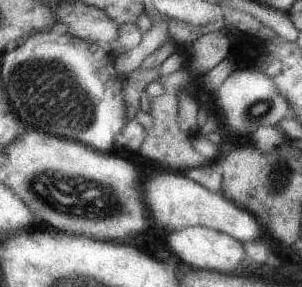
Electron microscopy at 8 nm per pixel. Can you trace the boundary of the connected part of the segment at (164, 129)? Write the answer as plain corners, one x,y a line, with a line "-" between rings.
164,93
161,96
151,98
150,102
150,114
154,118
154,128
145,130
146,136
137,155
144,158
144,160
150,160
158,167
171,168
174,172
181,173
188,172
190,168
209,165
211,161
204,154
200,154
192,144
194,135
186,134
180,128
180,122
178,122
180,116
178,96

